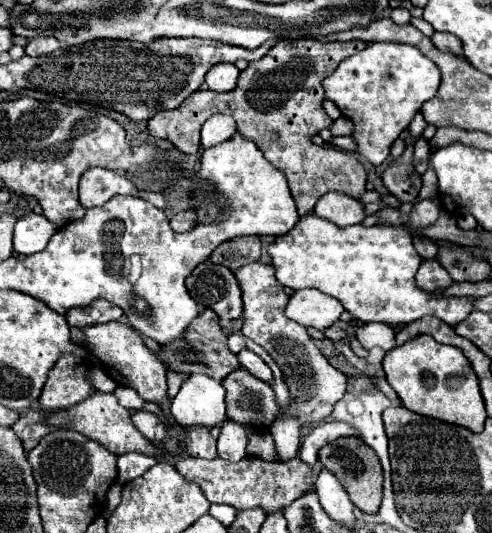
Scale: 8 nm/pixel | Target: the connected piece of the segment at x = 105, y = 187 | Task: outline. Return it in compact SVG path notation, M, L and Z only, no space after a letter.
M88 169L80 179L80 203L88 207L104 205L114 195L132 195L150 201L154 206L164 209L166 199L160 192L138 191L126 175L118 175L108 169Z

